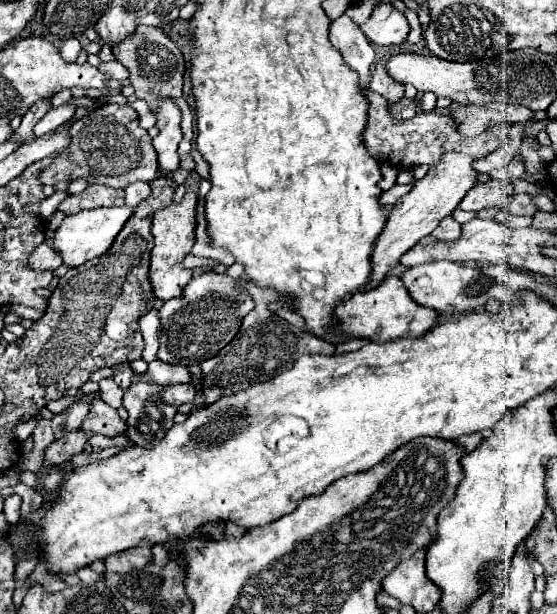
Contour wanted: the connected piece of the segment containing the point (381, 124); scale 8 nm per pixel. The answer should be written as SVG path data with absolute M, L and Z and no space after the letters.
M364 90L364 94L370 102L364 144L372 158L386 160L394 168L412 170L414 166L420 166L420 164L436 166L436 162L440 162L442 154L446 154L446 152L462 152L462 154L468 154L470 158L478 160L478 158L492 154L494 150L498 150L502 146L502 142L492 134L492 130L488 130L480 136L474 136L474 138L462 136L458 130L454 130L454 124L450 120L446 120L444 114L418 112L412 120L396 120L390 112L390 106L386 104L386 98L382 98L380 94L374 94L370 90Z

